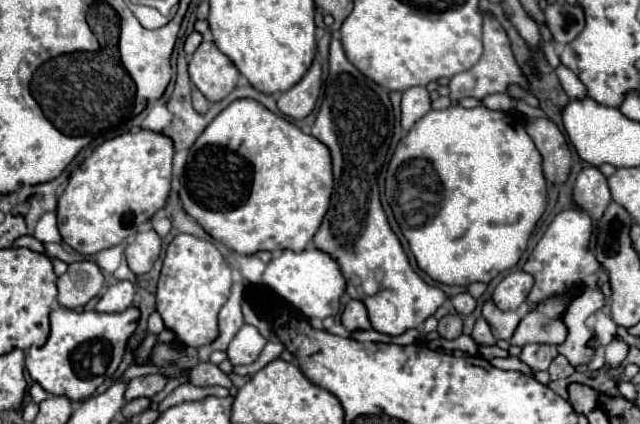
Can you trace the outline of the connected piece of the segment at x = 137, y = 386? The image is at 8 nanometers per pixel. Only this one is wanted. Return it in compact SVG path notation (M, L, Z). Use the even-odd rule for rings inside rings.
M162 373L136 377L136 379L130 379L124 397L126 397L126 401L132 401L136 397L154 397L156 393L160 393L164 389L166 383L168 383L168 377Z

